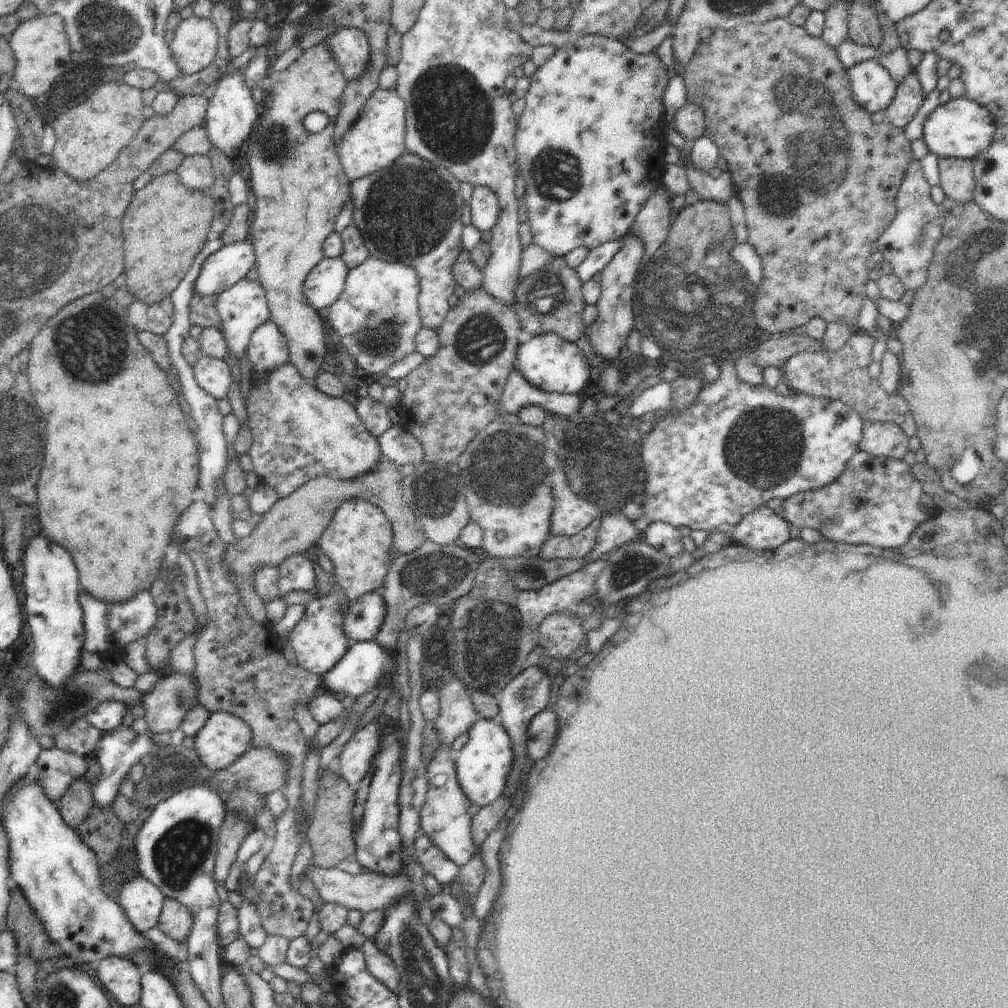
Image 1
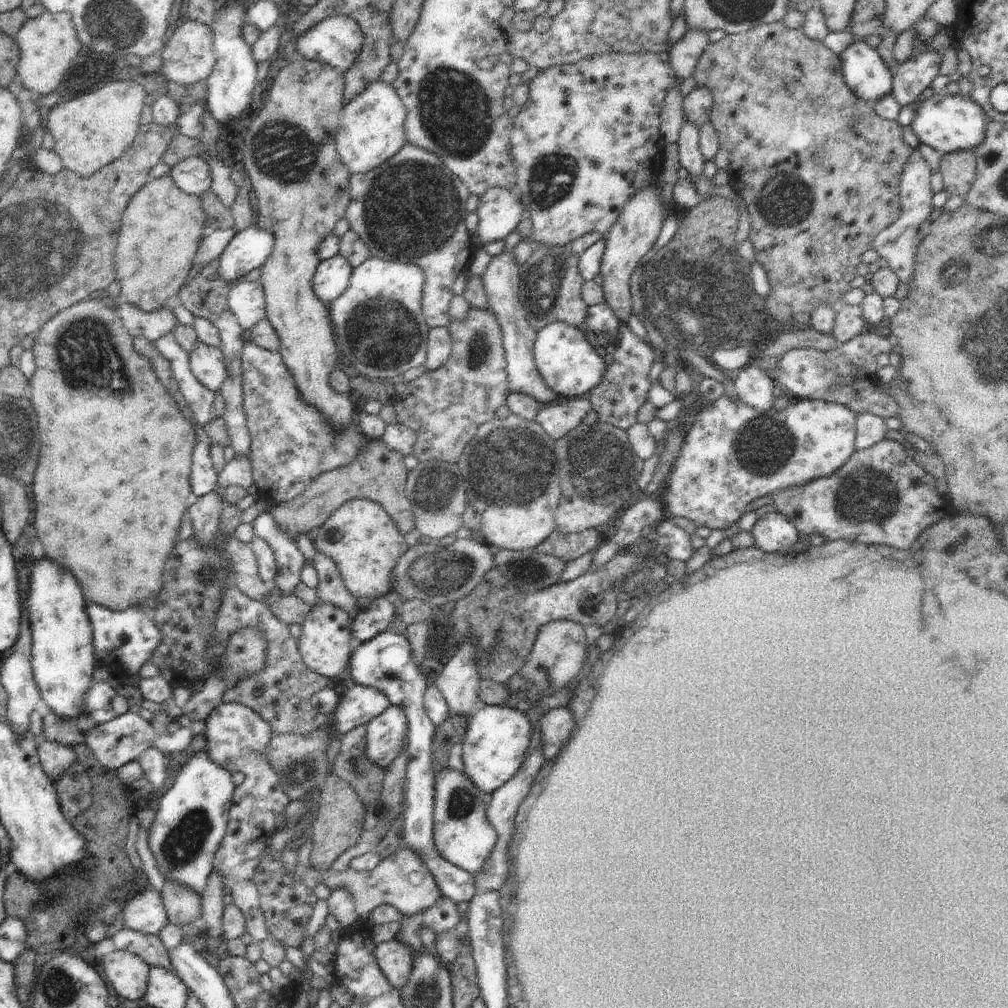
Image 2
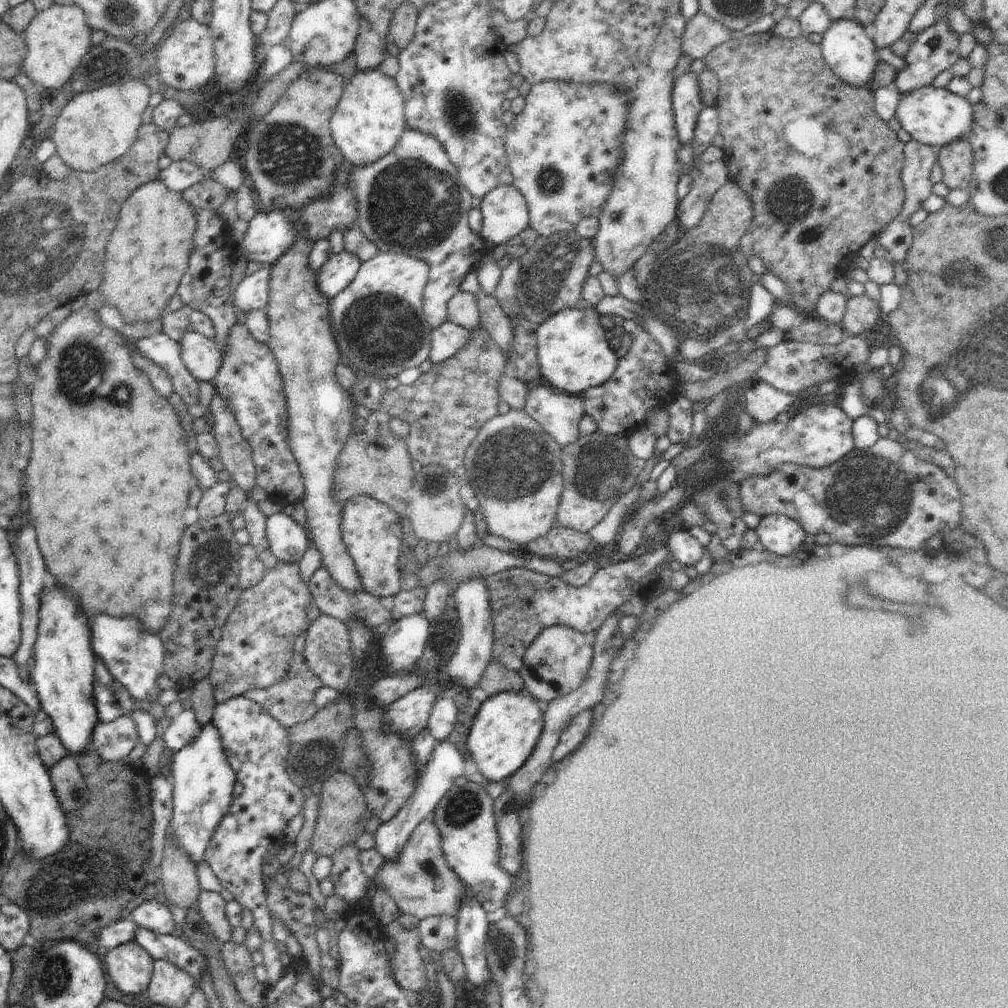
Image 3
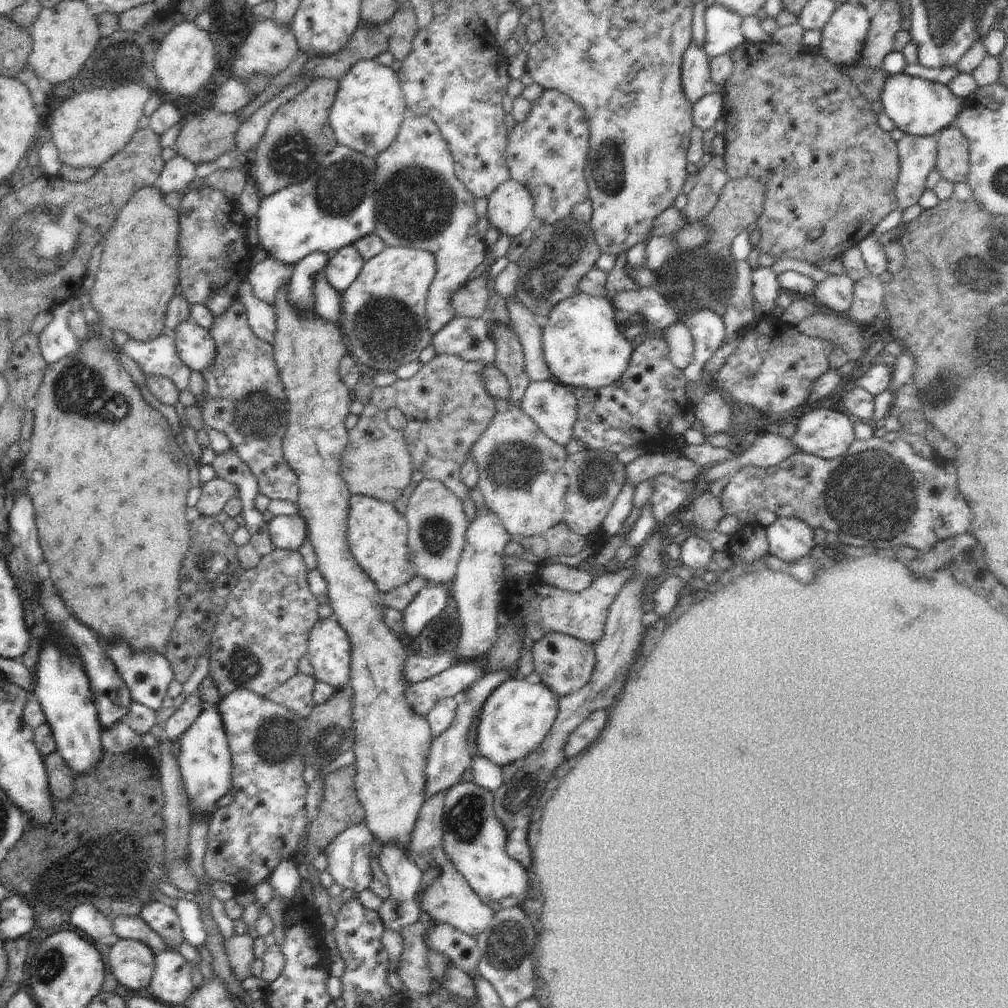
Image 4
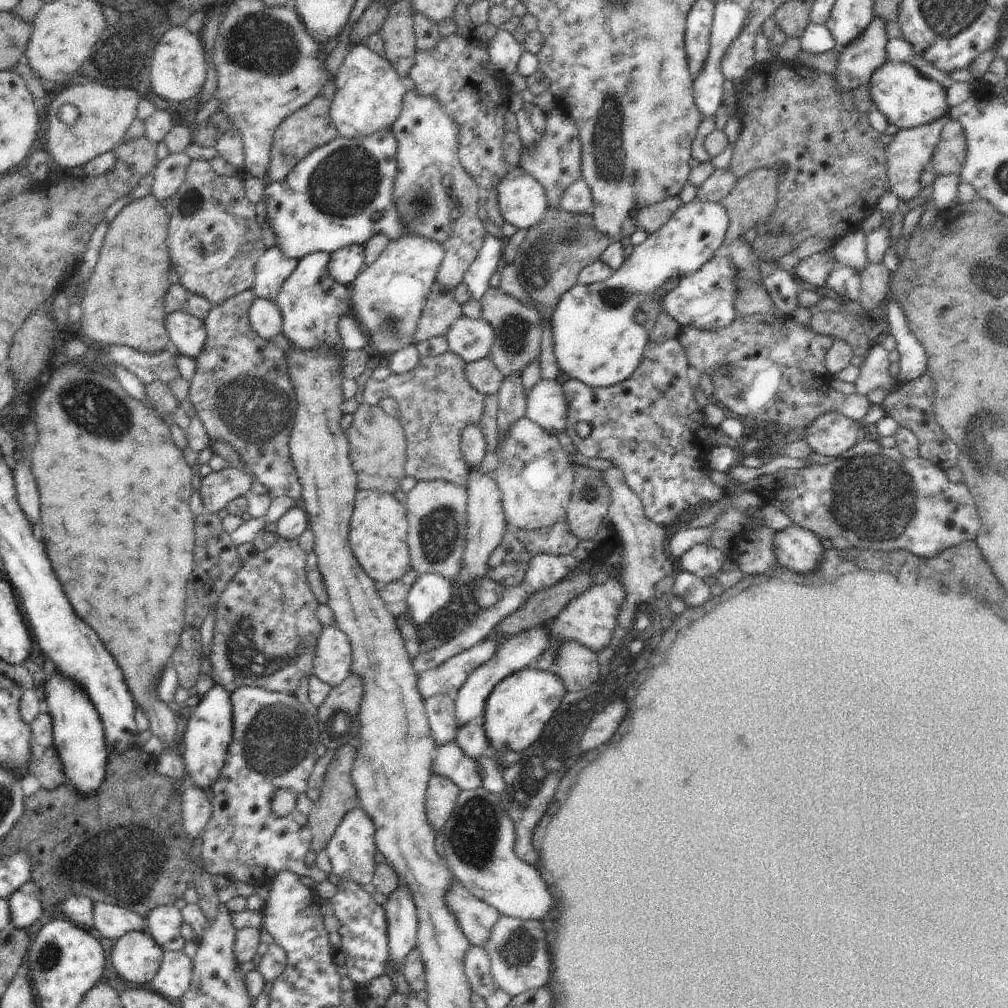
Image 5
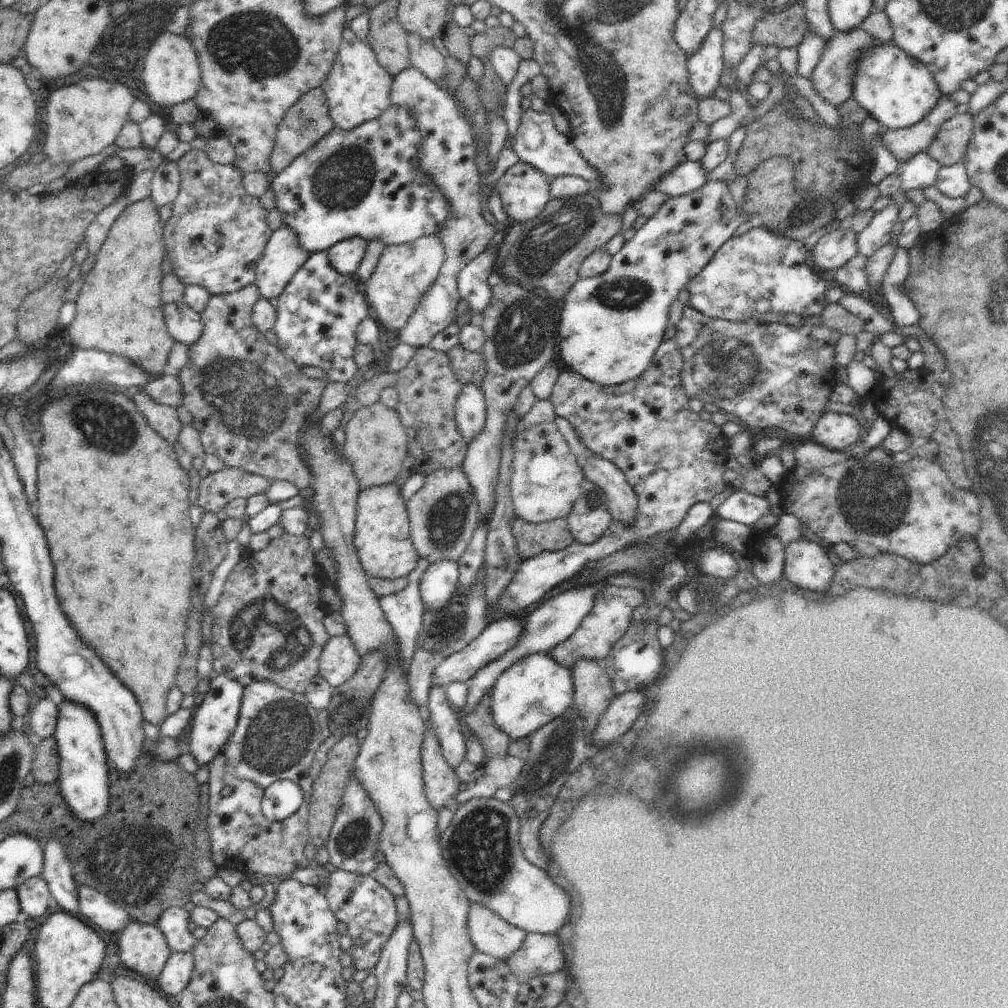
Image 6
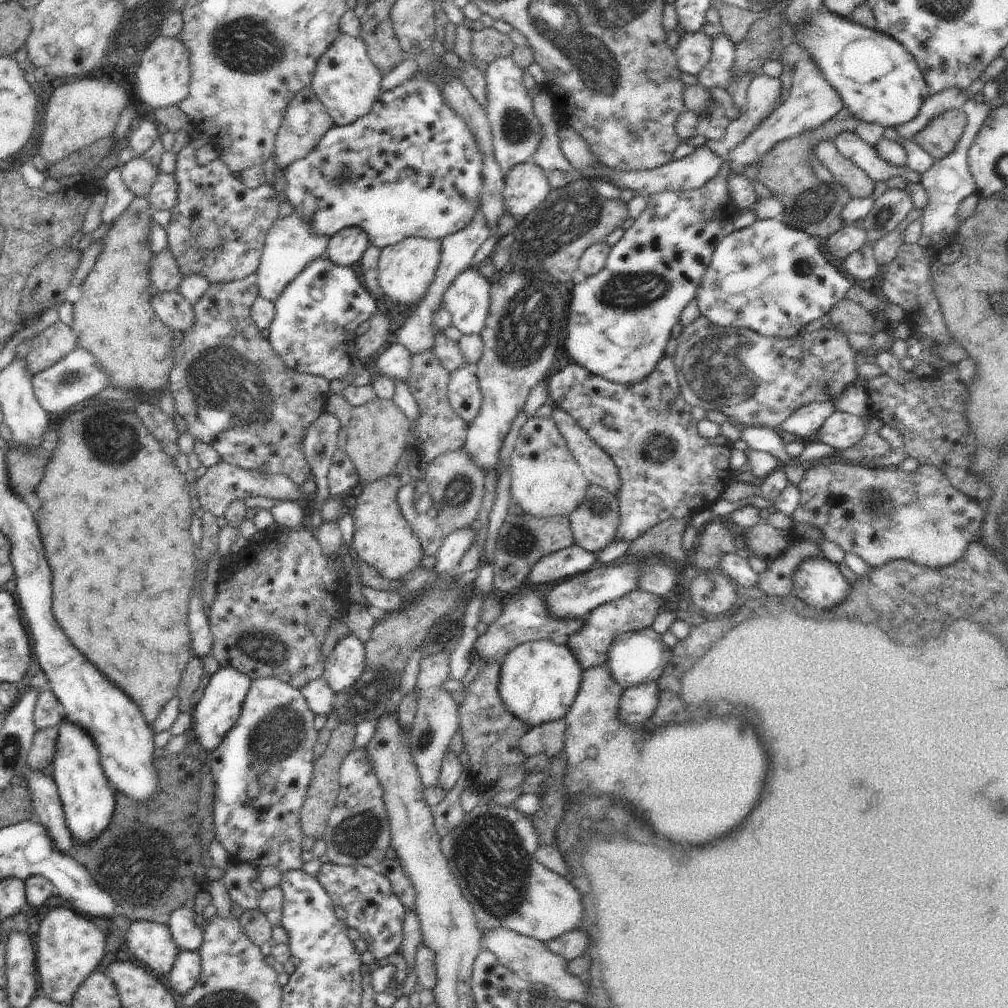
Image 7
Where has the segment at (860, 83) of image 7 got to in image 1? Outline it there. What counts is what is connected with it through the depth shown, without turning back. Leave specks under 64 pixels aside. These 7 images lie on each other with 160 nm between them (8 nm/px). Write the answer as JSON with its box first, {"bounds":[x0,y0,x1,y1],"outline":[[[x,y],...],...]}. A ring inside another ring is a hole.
{"bounds":[923,97,997,160],"outline":[[[966,97],[950,99],[946,104],[938,105],[928,117],[923,129],[923,137],[929,152],[940,158],[975,160],[980,153],[988,150],[997,129],[996,117],[980,103]]]}

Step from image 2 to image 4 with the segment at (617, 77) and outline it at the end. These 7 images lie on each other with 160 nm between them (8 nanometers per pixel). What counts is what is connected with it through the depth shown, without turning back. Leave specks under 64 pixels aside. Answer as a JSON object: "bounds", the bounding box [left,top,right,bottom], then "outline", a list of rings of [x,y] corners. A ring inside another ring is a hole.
{"bounds":[506,90,590,224],"outline":[[[544,90],[538,100],[534,100],[530,116],[516,124],[508,134],[508,149],[506,150],[506,163],[509,174],[513,180],[526,186],[534,200],[535,221],[539,224],[556,224],[564,218],[569,218],[574,206],[589,199],[585,163],[587,162],[590,141],[588,118],[584,114],[582,106],[576,106],[574,102],[558,92],[558,90]]]}

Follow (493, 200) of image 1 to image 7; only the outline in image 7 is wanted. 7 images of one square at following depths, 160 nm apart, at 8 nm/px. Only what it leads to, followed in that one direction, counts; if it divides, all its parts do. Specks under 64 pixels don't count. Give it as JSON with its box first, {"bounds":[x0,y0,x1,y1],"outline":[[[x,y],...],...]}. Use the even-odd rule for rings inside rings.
{"bounds":[503,160,551,220],"outline":[[[533,160],[516,165],[505,174],[503,199],[507,214],[520,220],[544,202],[551,191],[548,173]]]}

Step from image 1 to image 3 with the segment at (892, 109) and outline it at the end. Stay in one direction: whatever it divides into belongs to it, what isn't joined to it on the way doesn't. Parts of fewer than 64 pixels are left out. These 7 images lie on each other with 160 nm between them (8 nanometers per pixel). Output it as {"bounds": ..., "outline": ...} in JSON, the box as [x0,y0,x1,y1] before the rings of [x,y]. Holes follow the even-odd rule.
{"bounds":[893,16,960,95],"outline":[[[948,16],[936,20],[936,23],[917,35],[915,43],[910,47],[903,58],[904,64],[894,80],[893,88],[902,95],[930,85],[931,82],[945,70],[948,70],[960,57],[958,53],[958,40],[960,35],[948,26]]]}

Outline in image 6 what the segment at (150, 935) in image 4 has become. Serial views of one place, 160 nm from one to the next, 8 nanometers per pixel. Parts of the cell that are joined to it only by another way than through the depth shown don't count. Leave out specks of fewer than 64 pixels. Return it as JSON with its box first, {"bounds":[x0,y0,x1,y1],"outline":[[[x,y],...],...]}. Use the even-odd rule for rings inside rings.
{"bounds":[79,888,131,932],"outline":[[[80,888],[79,916],[91,926],[100,926],[106,932],[122,932],[131,916],[122,907],[114,906],[112,900],[92,888]]]}

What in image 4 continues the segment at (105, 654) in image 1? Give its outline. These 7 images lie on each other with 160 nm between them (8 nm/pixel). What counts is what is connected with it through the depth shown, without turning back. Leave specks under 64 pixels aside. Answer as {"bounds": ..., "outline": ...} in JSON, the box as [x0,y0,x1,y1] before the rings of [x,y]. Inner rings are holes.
{"bounds":[106,640,173,711],"outline":[[[124,640],[110,642],[106,646],[106,650],[108,650],[110,659],[114,660],[118,674],[126,682],[133,701],[140,702],[154,711],[164,706],[164,698],[167,696],[167,689],[173,679],[171,665],[164,655],[156,654],[152,650],[144,650],[144,652],[136,654]]]}

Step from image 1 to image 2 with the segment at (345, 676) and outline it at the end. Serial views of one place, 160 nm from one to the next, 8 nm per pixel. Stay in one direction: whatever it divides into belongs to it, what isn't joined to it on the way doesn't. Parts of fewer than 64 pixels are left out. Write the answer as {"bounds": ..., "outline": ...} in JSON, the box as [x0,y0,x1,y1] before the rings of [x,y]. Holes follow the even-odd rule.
{"bounds":[349,630,478,902],"outline":[[[392,630],[382,631],[373,639],[363,643],[354,644],[353,653],[349,660],[352,680],[357,685],[375,688],[382,692],[391,705],[401,708],[407,720],[407,739],[409,742],[406,755],[408,756],[407,771],[405,773],[406,793],[404,843],[420,857],[442,895],[458,902],[470,902],[478,892],[475,888],[475,880],[471,873],[446,860],[436,848],[433,839],[433,808],[434,808],[434,783],[435,774],[431,773],[433,761],[432,739],[435,724],[428,718],[423,705],[424,689],[428,686],[430,678],[424,671],[418,670],[412,656],[409,639],[400,632]]]}

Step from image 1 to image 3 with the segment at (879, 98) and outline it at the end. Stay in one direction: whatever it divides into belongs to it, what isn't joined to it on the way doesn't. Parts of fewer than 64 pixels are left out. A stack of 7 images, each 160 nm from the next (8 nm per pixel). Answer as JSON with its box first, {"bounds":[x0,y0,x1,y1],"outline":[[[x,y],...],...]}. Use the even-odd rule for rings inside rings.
{"bounds":[820,17,880,90],"outline":[[[848,17],[834,22],[823,36],[820,46],[828,66],[850,86],[870,90],[880,60],[877,59],[875,42],[866,35],[864,27]]]}

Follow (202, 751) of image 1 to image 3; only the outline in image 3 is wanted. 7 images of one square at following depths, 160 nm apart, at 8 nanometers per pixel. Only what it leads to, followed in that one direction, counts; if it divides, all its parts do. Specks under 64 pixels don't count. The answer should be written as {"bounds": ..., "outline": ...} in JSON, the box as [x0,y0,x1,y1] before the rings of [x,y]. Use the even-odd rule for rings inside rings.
{"bounds":[204,695,307,941],"outline":[[[238,695],[215,706],[211,723],[220,734],[228,764],[244,788],[243,792],[236,799],[233,799],[232,806],[217,826],[216,832],[209,842],[209,847],[206,849],[204,861],[210,865],[223,888],[233,894],[234,900],[241,904],[243,909],[251,910],[254,925],[261,934],[261,939],[270,941],[272,940],[272,918],[266,902],[267,894],[265,893],[265,881],[262,873],[262,858],[266,856],[268,851],[278,852],[286,846],[286,835],[284,835],[286,824],[300,811],[306,809],[307,798],[302,793],[302,789],[297,787],[297,784],[287,773],[285,762],[290,744],[288,729],[281,725],[279,720],[274,718],[263,706],[244,695]]]}

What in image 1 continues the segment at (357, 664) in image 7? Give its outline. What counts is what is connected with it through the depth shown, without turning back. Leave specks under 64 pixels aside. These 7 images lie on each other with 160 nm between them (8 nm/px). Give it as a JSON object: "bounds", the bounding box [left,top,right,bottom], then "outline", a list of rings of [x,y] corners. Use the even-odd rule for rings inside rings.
{"bounds":[287,561,352,677],"outline":[[[317,561],[314,565],[317,577],[313,586],[313,597],[305,602],[304,615],[296,622],[287,640],[290,640],[290,646],[296,654],[297,664],[320,677],[344,656],[351,645],[344,634],[343,622],[352,601],[344,594],[343,588],[332,574],[325,573]]]}

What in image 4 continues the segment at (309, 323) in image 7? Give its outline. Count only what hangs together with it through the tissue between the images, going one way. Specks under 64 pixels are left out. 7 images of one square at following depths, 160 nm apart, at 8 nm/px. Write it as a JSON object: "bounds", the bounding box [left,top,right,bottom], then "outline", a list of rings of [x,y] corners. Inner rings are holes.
{"bounds":[286,251,330,316],"outline":[[[315,251],[295,265],[294,272],[286,286],[286,298],[300,316],[318,316],[314,298],[316,274],[325,270],[330,258],[327,253]]]}

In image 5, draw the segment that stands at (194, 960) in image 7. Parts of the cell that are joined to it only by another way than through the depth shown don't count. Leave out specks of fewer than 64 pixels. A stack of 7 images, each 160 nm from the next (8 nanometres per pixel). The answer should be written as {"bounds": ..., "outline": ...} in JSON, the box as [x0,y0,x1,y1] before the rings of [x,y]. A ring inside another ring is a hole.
{"bounds":[150,950,193,1000],"outline":[[[183,950],[166,951],[150,986],[159,995],[178,1000],[188,992],[192,973],[193,960]]]}

